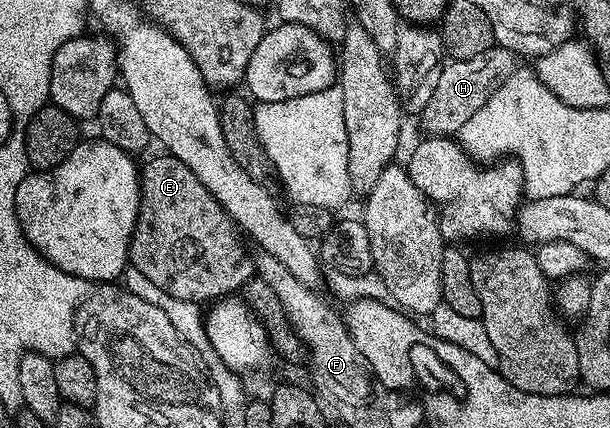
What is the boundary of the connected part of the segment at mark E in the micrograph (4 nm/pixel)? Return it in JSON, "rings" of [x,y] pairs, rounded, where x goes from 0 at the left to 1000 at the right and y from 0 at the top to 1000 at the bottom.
{"rings":[[[262,355],[257,369],[244,374],[228,400],[230,484],[210,582],[213,619],[292,701],[348,710],[356,701],[398,680],[400,666],[416,647],[416,603],[400,577],[402,558],[390,544],[380,507],[351,467],[351,458],[285,362]]]}

